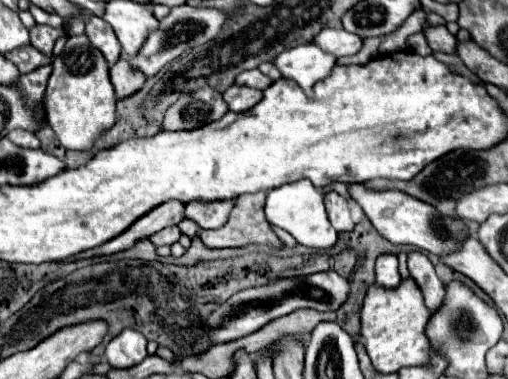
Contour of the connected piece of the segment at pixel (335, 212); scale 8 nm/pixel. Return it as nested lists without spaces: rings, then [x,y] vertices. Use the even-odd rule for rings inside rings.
[[[326,192],[324,204],[326,204],[326,212],[328,212],[330,222],[338,232],[348,232],[354,228],[354,222],[350,218],[350,210],[348,210],[348,202],[340,194]]]

